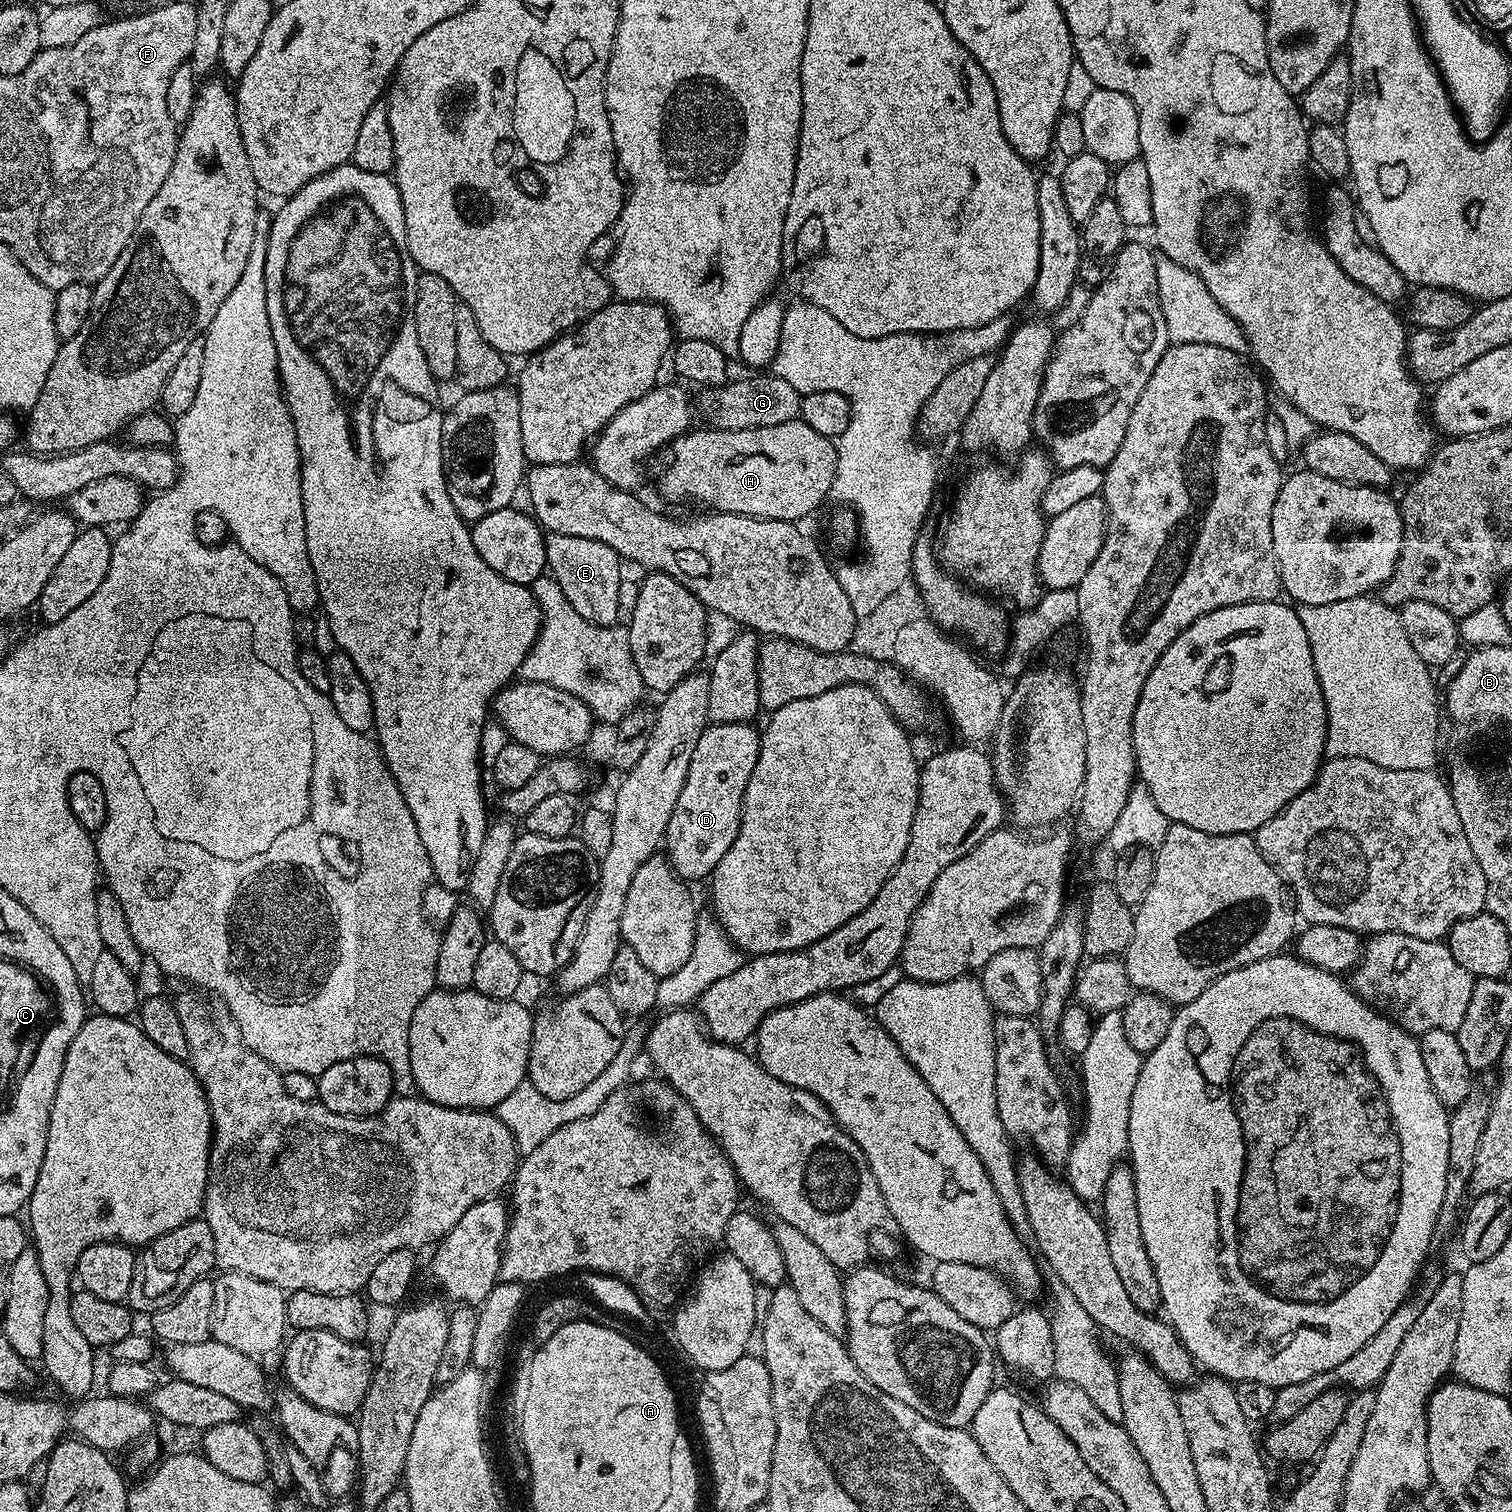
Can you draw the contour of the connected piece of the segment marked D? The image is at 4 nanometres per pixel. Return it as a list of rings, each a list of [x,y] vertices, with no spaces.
[[[709,723],[702,738],[698,738],[698,746],[694,746],[694,758],[690,758],[690,770],[674,814],[670,814],[663,842],[668,863],[685,882],[711,877],[718,862],[722,862],[722,854],[738,838],[746,786],[760,753],[760,732],[752,727],[751,723]]]

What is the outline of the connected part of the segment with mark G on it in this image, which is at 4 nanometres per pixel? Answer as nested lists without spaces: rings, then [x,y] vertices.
[[[752,374],[749,380],[729,379],[721,388],[710,388],[701,391],[700,412],[704,415],[704,424],[709,428],[722,430],[746,430],[747,428],[761,428],[762,426],[778,426],[782,422],[790,422],[800,415],[800,393],[782,378],[771,374]]]

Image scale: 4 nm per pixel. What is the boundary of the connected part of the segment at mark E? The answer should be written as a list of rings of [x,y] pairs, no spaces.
[[[547,533],[546,546],[547,571],[561,587],[566,600],[570,602],[582,618],[599,628],[615,625],[620,616],[620,564],[622,557],[606,542],[594,538],[574,538],[574,534]]]

